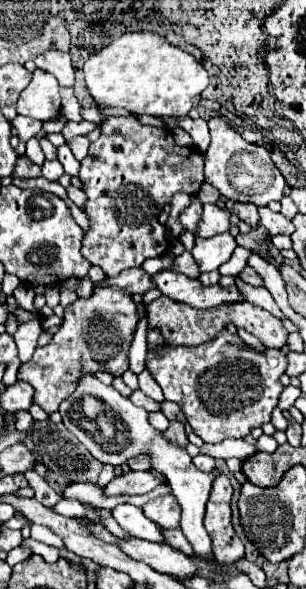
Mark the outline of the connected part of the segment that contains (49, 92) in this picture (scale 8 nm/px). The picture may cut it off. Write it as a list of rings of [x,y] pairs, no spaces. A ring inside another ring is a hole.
[[[36,68],[32,82],[18,98],[18,114],[30,116],[40,122],[48,122],[60,118],[62,104],[60,104],[60,86],[56,78],[40,68]]]

